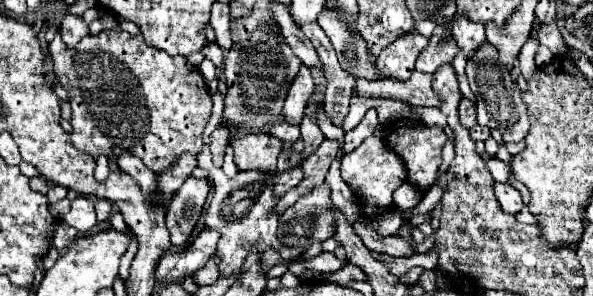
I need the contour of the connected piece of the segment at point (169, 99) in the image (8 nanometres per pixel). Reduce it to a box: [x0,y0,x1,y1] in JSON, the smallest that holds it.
[48,28,212,174]

